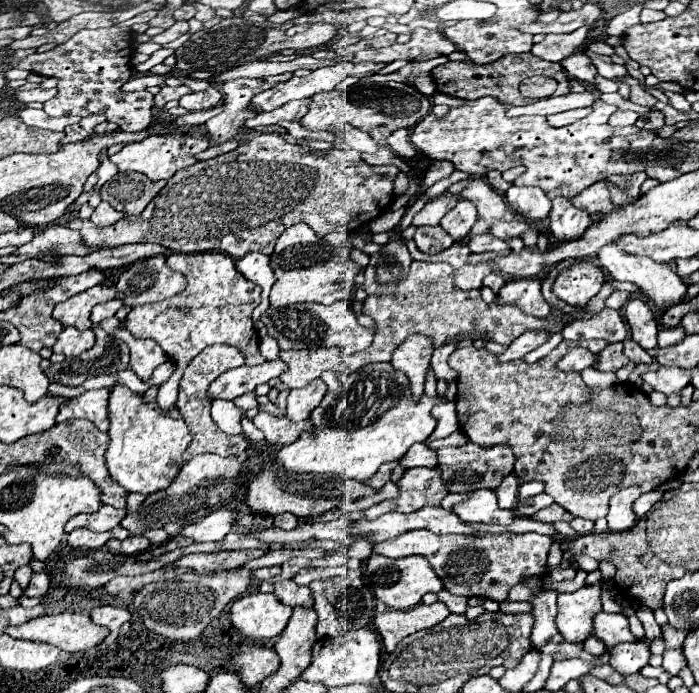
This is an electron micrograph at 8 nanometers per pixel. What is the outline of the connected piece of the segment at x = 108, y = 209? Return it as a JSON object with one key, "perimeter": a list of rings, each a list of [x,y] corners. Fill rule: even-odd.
{"perimeter":[[[100,202],[98,204],[98,208],[94,210],[94,214],[92,214],[92,222],[96,224],[96,226],[100,226],[100,228],[104,228],[104,226],[112,226],[112,224],[116,224],[118,220],[122,220],[124,218],[124,214],[122,212],[118,212],[118,210],[114,210],[108,202]]]}

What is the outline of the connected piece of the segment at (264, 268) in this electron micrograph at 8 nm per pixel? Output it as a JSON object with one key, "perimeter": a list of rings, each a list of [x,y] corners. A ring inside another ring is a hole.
{"perimeter":[[[250,252],[248,256],[236,260],[236,270],[242,272],[248,280],[252,280],[254,284],[258,284],[262,288],[261,303],[252,313],[252,319],[258,321],[270,306],[270,288],[276,282],[276,278],[270,270],[270,264],[268,264],[268,256],[260,254],[260,252]]]}

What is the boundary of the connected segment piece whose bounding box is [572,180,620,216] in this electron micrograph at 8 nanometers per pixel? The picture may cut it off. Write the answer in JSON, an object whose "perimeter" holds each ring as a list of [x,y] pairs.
{"perimeter":[[[600,180],[592,184],[588,190],[584,190],[582,194],[574,196],[572,204],[576,204],[576,208],[582,208],[590,214],[602,214],[602,216],[608,216],[620,208],[618,204],[612,204],[606,180]]]}

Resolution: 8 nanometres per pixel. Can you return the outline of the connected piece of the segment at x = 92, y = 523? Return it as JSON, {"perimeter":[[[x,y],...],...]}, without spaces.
{"perimeter":[[[102,506],[94,514],[76,514],[74,518],[68,520],[66,532],[72,532],[74,528],[88,528],[92,532],[106,532],[106,530],[118,526],[124,514],[126,514],[126,510],[118,510],[112,506]]]}

